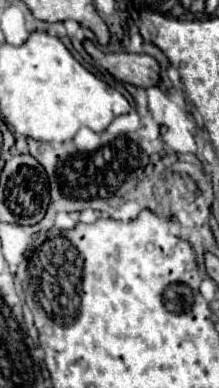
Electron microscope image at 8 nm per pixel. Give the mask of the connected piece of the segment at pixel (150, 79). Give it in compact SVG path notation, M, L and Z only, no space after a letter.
M89 40L83 42L83 48L99 66L109 70L109 74L113 74L121 82L149 88L159 84L161 80L161 68L157 60L151 58L149 54L129 54L129 52L105 54Z

